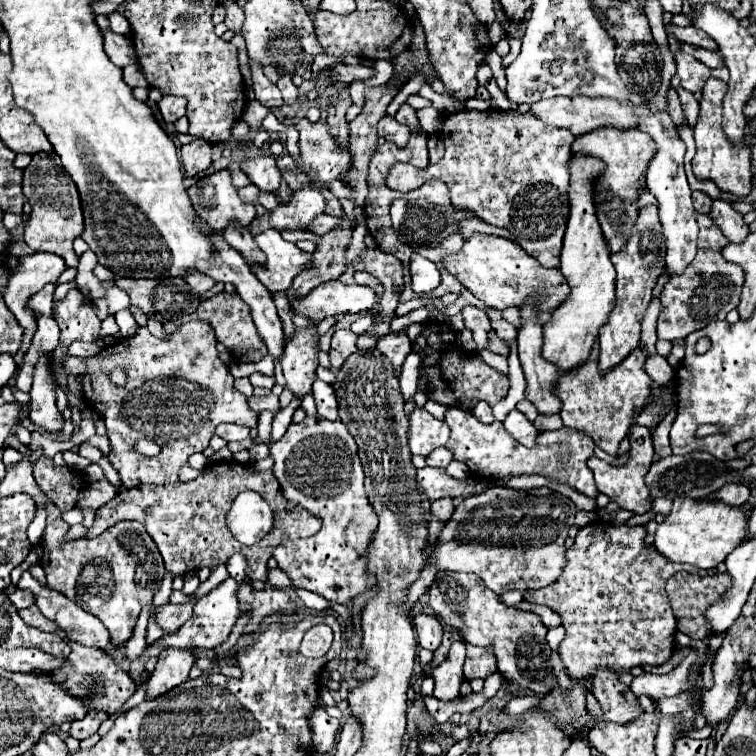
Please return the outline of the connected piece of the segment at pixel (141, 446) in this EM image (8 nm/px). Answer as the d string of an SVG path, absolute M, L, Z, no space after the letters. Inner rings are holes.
M137 441L137 445L135 445L135 451L137 453L141 453L141 455L147 455L147 457L153 457L153 455L157 455L157 451L159 451L159 445L157 443L153 443L153 441Z

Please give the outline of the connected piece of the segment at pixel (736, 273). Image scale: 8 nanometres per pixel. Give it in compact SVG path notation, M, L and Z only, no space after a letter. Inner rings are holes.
M697 213L699 234L697 257L685 269L683 275L673 275L661 295L661 313L657 319L657 337L675 341L685 339L689 333L703 329L711 321L723 321L725 315L739 305L741 295L741 267L723 259L721 251L729 241L709 215ZM691 297L693 297L693 319L691 319Z

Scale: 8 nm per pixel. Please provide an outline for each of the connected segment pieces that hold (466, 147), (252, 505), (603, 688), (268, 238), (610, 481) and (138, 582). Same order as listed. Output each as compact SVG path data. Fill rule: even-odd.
M465 107L445 115L441 137L445 145L445 157L439 163L429 165L425 171L415 169L413 175L405 173L403 183L409 181L407 177L413 179L413 185L423 183L427 177L437 177L445 181L445 185L451 191L451 201L457 209L469 211L487 223L509 229L515 235L517 243L531 257L535 257L547 269L557 269L559 251L563 247L563 233L569 217L567 161L569 161L571 143L575 141L575 137L565 129L557 129L557 127L549 127L547 123L541 123L533 113L517 113L513 109L473 111Z
M243 491L227 513L227 527L241 545L255 545L273 527L273 511L255 491Z
M611 669L597 671L589 681L593 683L591 693L601 703L601 709L607 721L631 723L633 719L637 719L637 715L643 715L643 709L637 697L629 691L627 685L623 685L617 679L617 673L613 673Z
M269 229L255 237L257 245L267 257L267 265L251 265L255 277L269 289L269 291L285 291L291 287L293 279L313 267L311 253L301 251L297 245L287 243L279 231Z
M631 427L631 461L623 467L611 467L609 463L591 457L589 459L589 469L595 473L595 483L599 493L607 495L611 501L615 501L621 509L627 509L631 513L643 515L653 509L653 499L649 495L649 489L645 487L645 471L649 471L649 463L653 459L653 443L647 427Z
M47 501L45 511L47 529L43 533L45 553L41 557L41 567L45 569L47 585L73 599L83 611L95 615L109 629L111 641L123 645L133 633L137 615L143 605L153 601L165 575L155 541L141 523L121 521L95 539L75 539L63 545L61 539L69 531L69 525L61 519L61 511L51 501Z

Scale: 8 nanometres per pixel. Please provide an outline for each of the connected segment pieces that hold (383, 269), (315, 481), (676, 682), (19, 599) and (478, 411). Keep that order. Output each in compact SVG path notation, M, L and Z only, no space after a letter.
M368 248L367 255L356 257L352 265L356 271L371 273L383 285L383 295L373 315L373 325L363 335L373 335L377 339L381 335L389 335L389 323L399 303L399 293L403 291L403 267L399 259Z
M305 417L301 423L291 423L283 439L271 445L271 457L275 459L273 473L291 507L299 505L323 521L317 535L283 543L273 557L291 577L293 587L347 605L373 587L373 579L365 575L365 547L377 529L377 515L365 495L365 473L353 435L341 421Z
M693 651L667 675L653 675L653 673L643 673L633 679L631 691L635 695L647 695L653 699L661 697L671 697L681 693L681 687L689 683L689 667L693 667Z
M17 589L15 593L9 595L9 601L17 607L17 609L23 609L23 607L29 607L31 603L35 603L35 597L29 589Z
M477 403L477 407L473 409L473 415L481 421L481 423L495 423L495 417L493 417L493 411L487 403Z

